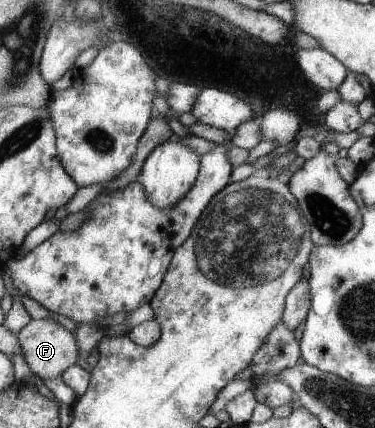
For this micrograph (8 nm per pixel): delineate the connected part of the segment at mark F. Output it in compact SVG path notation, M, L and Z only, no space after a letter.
M51 319L29 320L17 333L17 339L29 370L39 379L55 378L62 374L67 366L78 362L78 350L74 336Z

